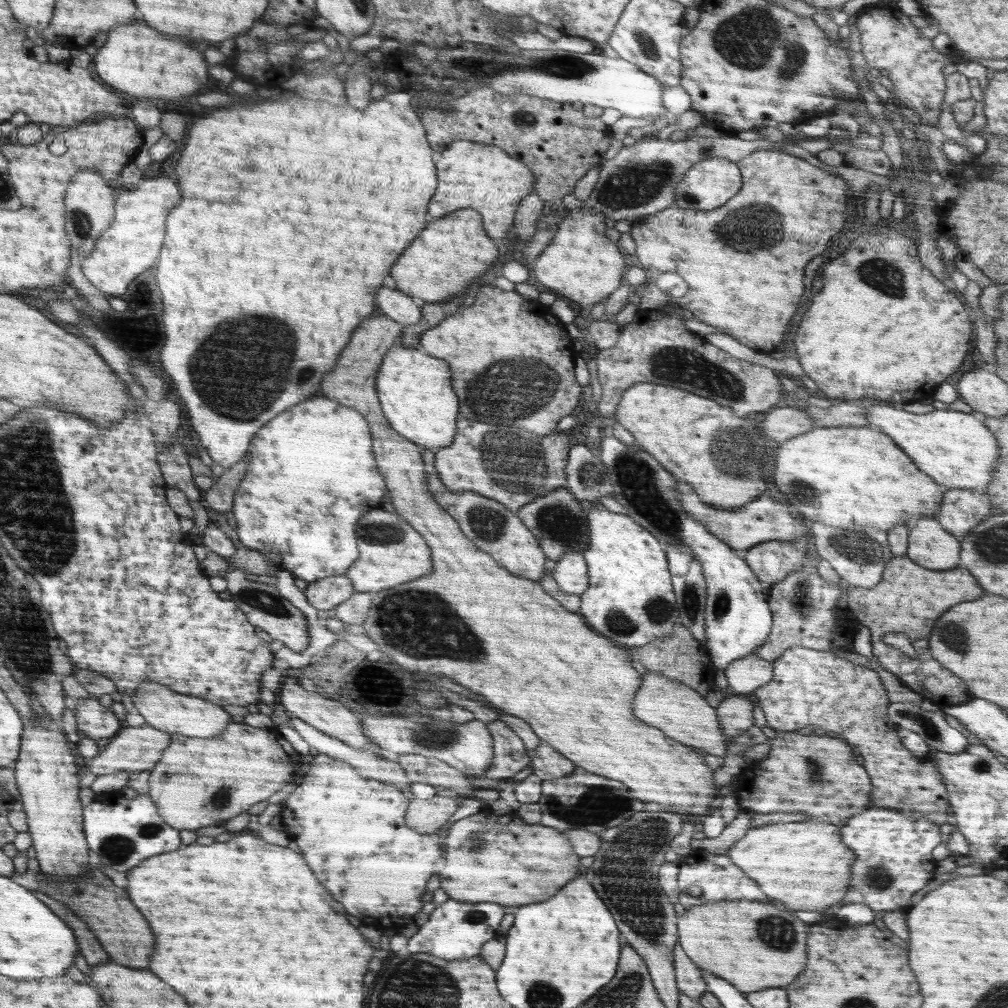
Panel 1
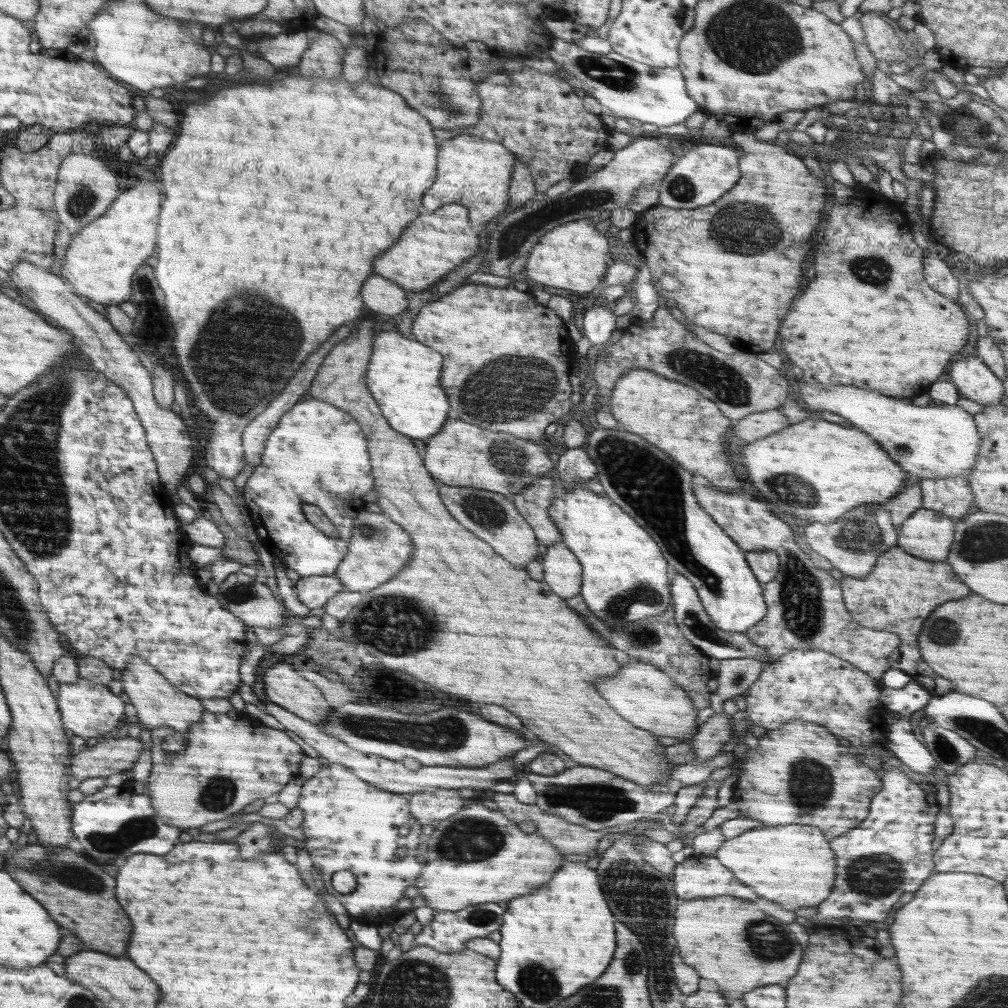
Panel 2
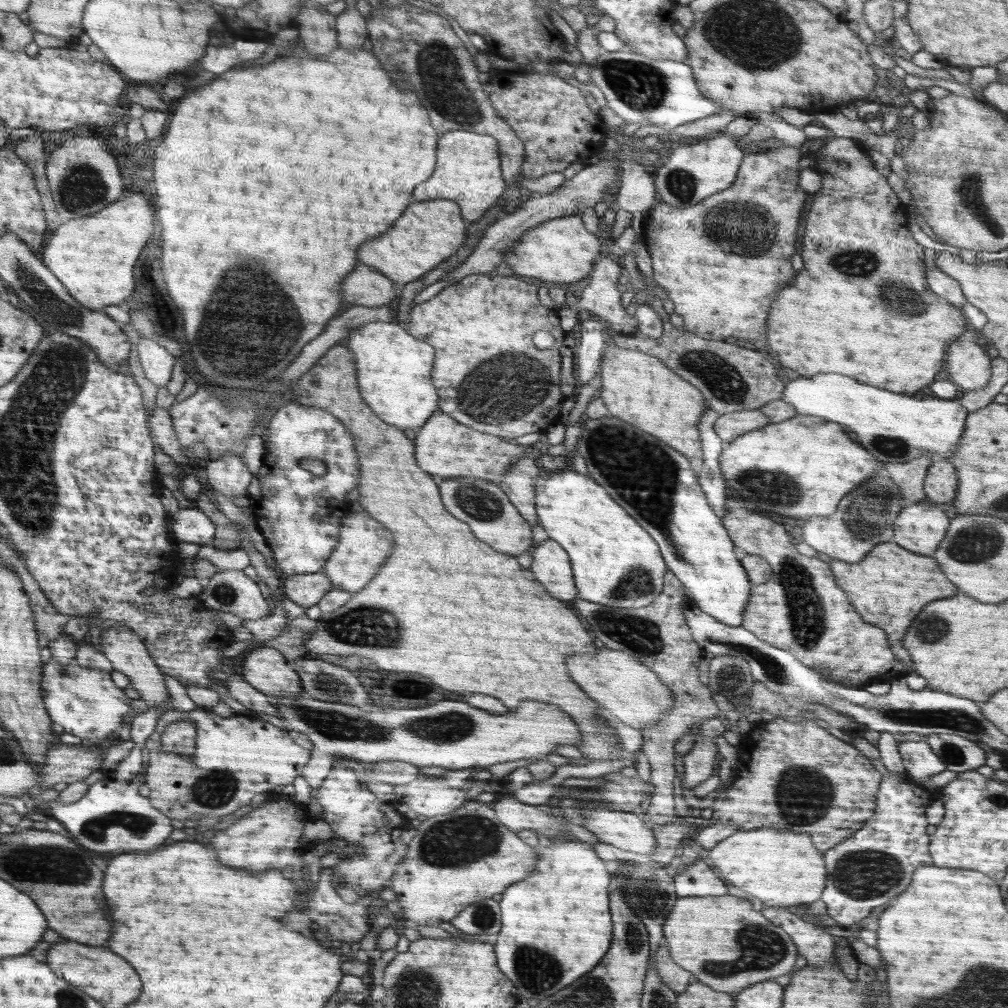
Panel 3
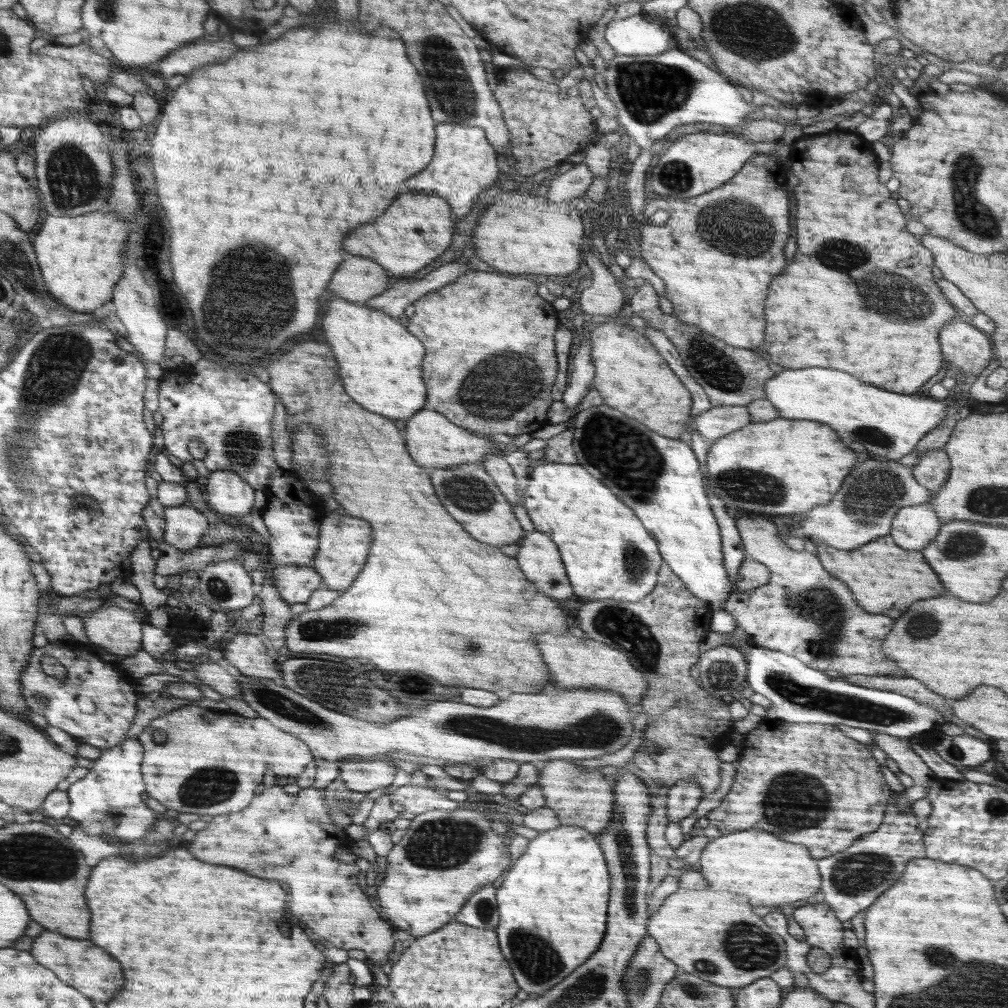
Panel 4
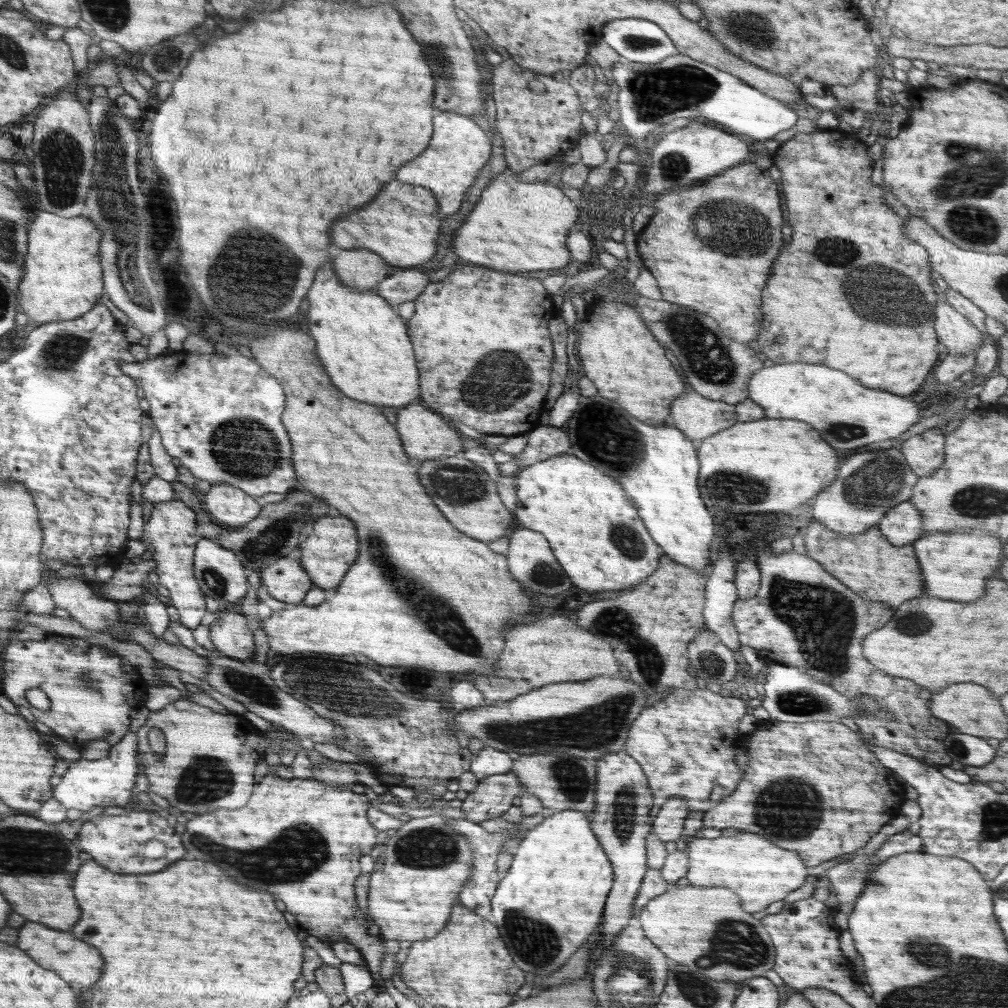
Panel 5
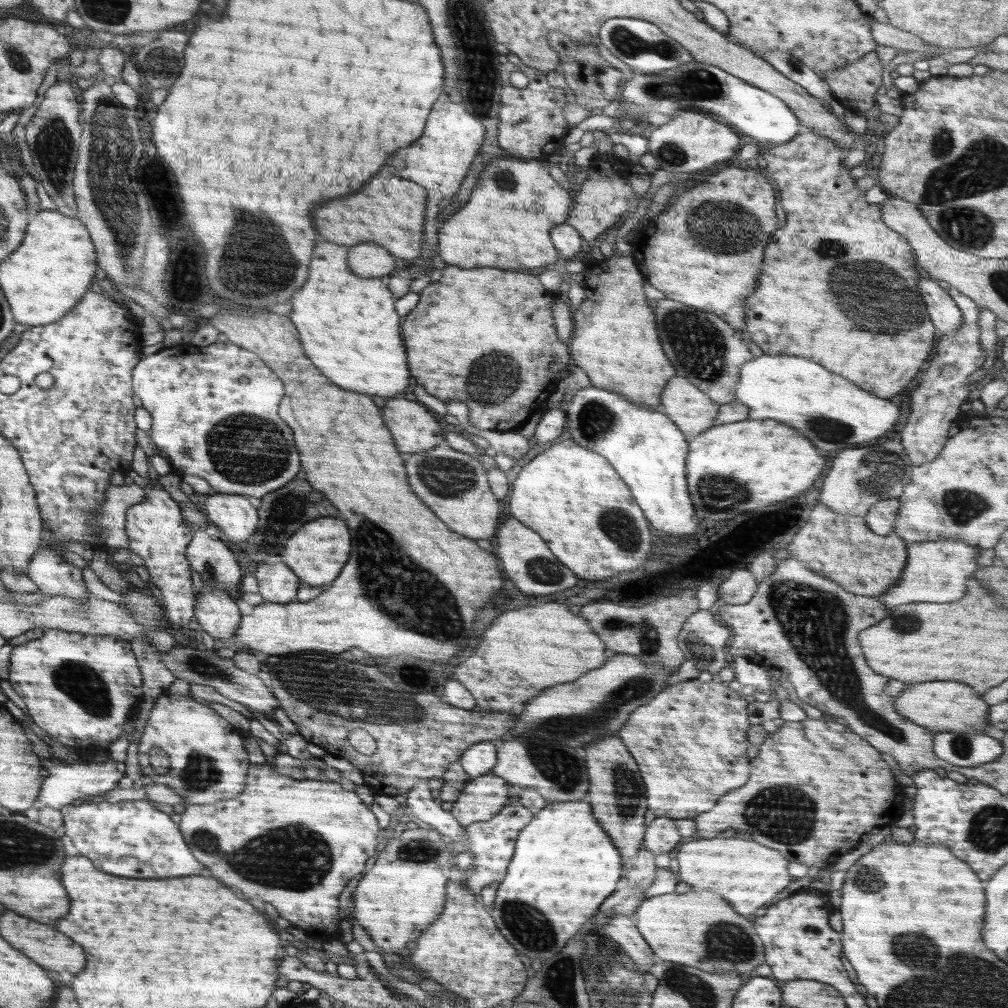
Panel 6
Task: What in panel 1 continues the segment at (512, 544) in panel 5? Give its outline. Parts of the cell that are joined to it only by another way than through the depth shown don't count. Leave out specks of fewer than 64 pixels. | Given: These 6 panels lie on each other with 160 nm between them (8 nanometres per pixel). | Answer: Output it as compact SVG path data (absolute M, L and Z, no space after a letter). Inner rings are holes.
M580 552L563 554L550 573L562 592L581 595L589 585L588 567Z

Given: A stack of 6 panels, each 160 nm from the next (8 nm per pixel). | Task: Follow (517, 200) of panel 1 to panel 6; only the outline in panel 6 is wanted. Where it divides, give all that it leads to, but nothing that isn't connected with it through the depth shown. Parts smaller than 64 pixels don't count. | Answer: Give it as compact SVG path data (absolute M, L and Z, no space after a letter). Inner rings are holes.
M436 104L436 108L432 108L432 120L428 120L428 132L424 132L424 140L420 140L420 144L412 144L412 148L402 148L396 152L396 156L392 156L392 160L388 160L390 172L396 172L396 176L404 176L406 180L416 180L418 184L424 184L428 192L432 192L432 204L428 204L423 226L426 242L430 245L438 243L434 212L442 212L452 202L484 142L484 135L485 128L481 120L468 114L462 104Z

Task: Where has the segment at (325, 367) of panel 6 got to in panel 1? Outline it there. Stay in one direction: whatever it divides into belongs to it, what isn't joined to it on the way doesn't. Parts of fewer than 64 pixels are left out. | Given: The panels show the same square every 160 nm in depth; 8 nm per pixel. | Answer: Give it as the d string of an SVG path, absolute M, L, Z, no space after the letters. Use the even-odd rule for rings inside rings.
M397 342L380 365L377 392L387 420L400 436L434 452L451 446L456 436L459 404L444 360L428 356L421 348L406 348Z

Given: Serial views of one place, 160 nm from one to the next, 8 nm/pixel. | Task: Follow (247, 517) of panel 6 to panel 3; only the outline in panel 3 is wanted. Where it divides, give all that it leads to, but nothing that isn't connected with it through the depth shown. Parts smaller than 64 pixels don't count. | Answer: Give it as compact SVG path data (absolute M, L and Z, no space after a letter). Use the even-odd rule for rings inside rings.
M228 453L218 460L209 460L207 475L208 484L231 501L236 496L247 496L246 488L254 478L242 456L236 453Z

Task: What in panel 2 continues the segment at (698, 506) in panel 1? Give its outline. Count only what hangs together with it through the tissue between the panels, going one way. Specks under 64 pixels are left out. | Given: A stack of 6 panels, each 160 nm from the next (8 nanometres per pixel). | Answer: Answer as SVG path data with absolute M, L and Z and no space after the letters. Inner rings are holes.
M694 484L692 492L700 508L743 551L774 551L779 556L774 580L761 585L767 604L766 616L745 631L752 644L767 652L769 660L775 663L792 649L820 649L847 660L875 679L880 679L891 668L887 658L899 647L900 637L893 632L863 627L852 618L845 607L839 581L830 575L829 570L814 567L809 555L796 546L790 526L774 516L766 502L748 494L716 492L705 485Z

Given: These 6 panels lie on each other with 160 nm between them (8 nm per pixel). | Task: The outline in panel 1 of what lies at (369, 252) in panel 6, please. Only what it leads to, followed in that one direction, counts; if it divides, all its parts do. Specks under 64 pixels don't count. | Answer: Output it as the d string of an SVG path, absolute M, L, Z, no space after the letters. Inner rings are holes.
M380 288L380 314L389 316L401 325L418 324L424 302L417 301L396 288Z

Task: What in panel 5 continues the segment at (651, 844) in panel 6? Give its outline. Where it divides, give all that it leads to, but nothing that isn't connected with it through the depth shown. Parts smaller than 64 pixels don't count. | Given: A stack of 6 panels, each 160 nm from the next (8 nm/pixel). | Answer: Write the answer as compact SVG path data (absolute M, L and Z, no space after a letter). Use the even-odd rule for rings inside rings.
M682 797L669 798L653 819L652 833L664 844L676 842L683 835L684 823L688 815L689 810Z

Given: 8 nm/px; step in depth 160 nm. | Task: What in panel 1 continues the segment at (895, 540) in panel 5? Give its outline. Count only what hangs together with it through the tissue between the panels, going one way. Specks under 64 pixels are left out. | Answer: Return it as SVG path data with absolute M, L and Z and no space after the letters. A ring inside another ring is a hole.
M936 518L918 519L909 532L907 557L932 570L956 568L961 554L961 541L946 532Z

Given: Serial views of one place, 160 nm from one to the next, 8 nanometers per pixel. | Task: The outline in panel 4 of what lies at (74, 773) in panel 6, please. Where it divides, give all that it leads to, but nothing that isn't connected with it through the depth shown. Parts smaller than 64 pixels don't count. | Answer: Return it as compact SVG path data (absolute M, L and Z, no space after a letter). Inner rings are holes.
M134 737L124 740L118 747L103 749L94 765L86 768L88 774L72 783L66 791L71 802L67 817L77 822L80 827L86 828L86 834L100 839L117 838L132 843L133 840L141 840L147 830L154 829L154 824L160 817L140 798L145 783L142 782L140 774L140 766L143 766L142 756L146 754L142 745L138 738Z

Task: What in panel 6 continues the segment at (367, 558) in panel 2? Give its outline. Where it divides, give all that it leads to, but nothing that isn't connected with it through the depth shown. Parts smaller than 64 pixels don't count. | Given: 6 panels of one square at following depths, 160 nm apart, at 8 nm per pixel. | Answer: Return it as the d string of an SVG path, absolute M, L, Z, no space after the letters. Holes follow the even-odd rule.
M320 518L306 522L288 542L286 548L279 553L286 564L296 568L303 586L320 586L336 580L340 570L344 568L350 554L350 534L342 520L338 518ZM320 536L320 538L318 538Z

